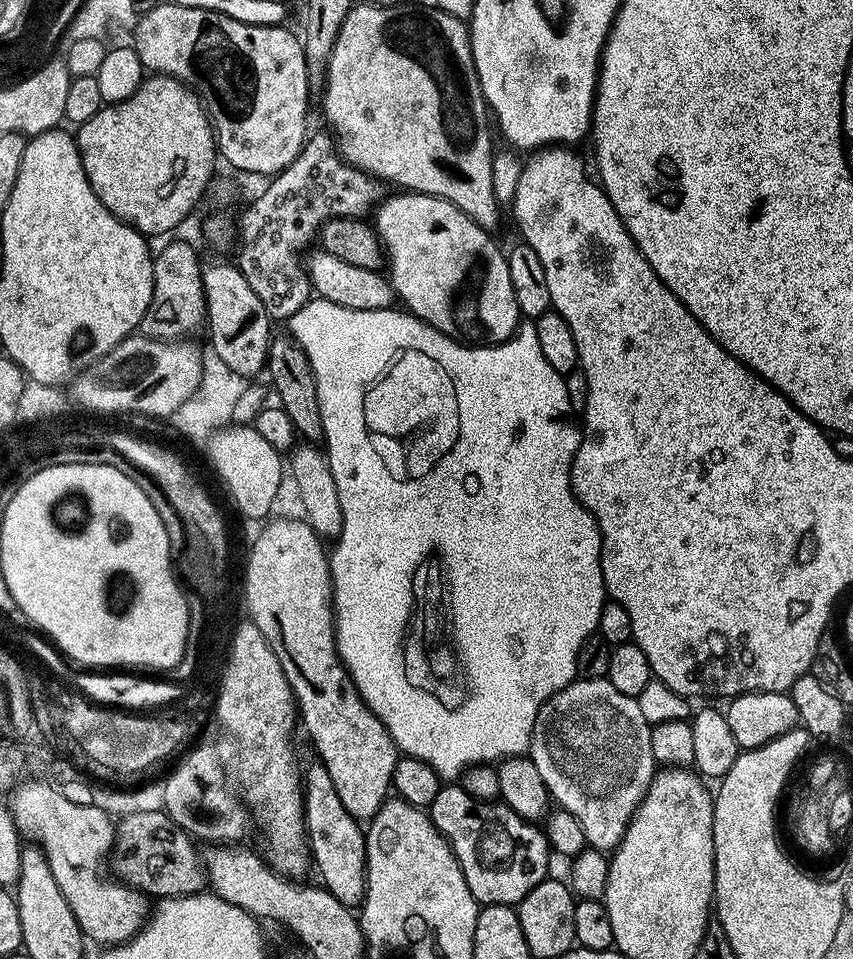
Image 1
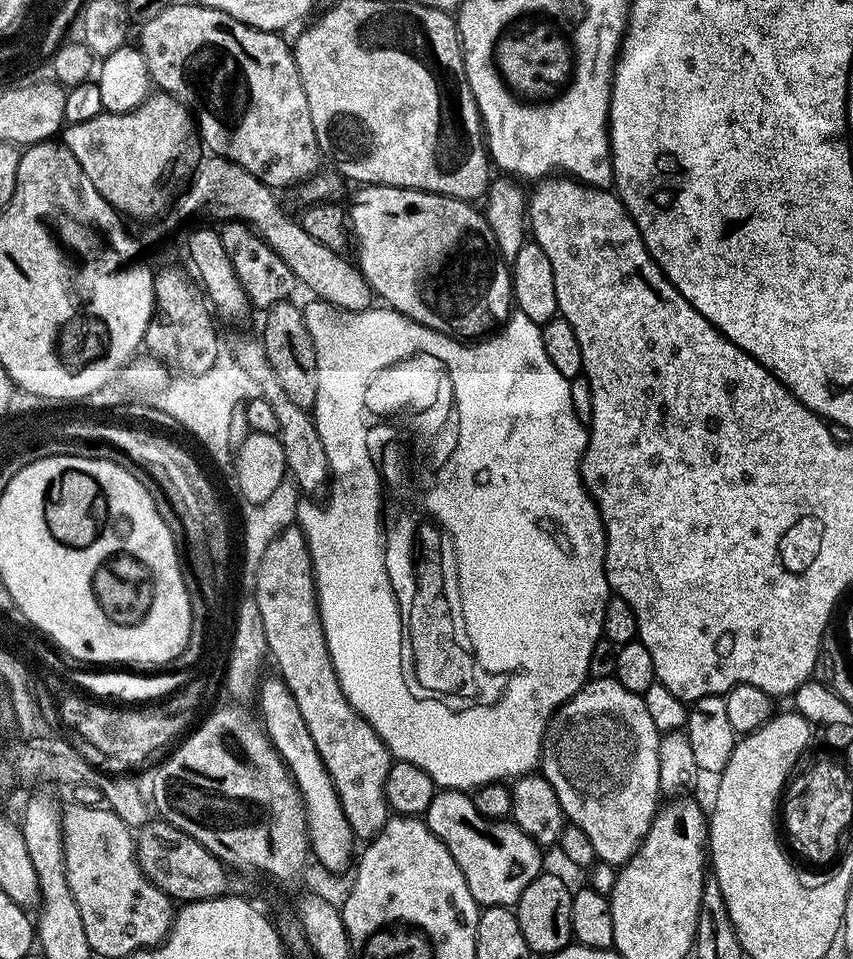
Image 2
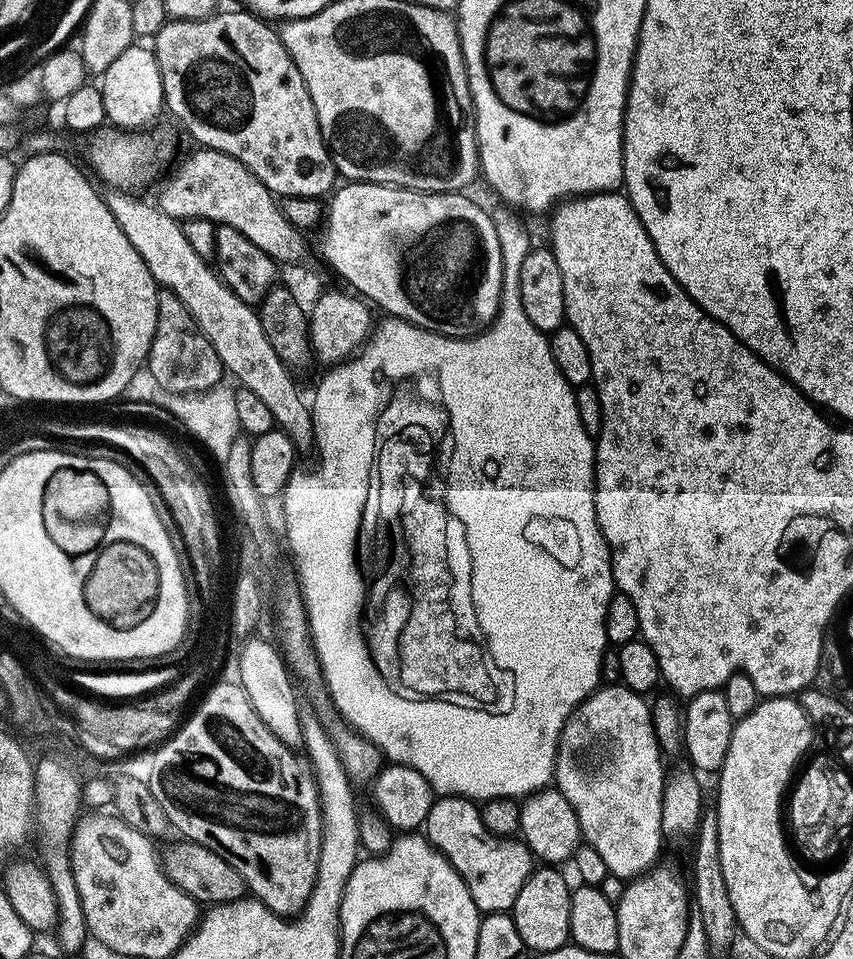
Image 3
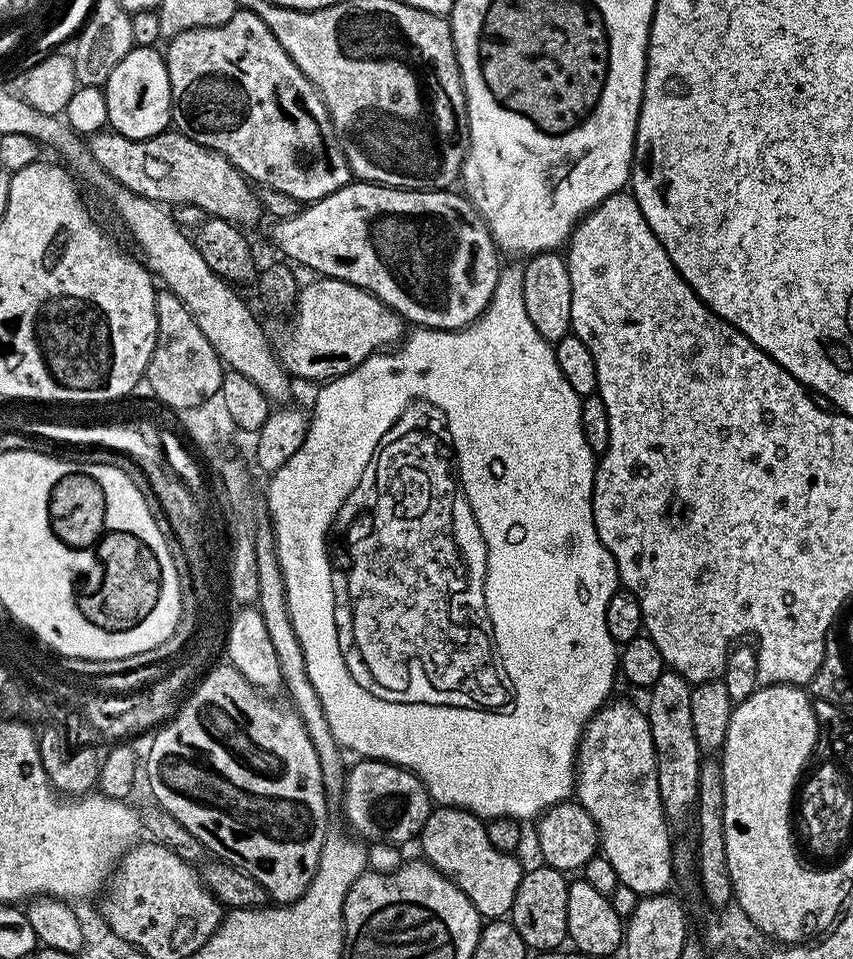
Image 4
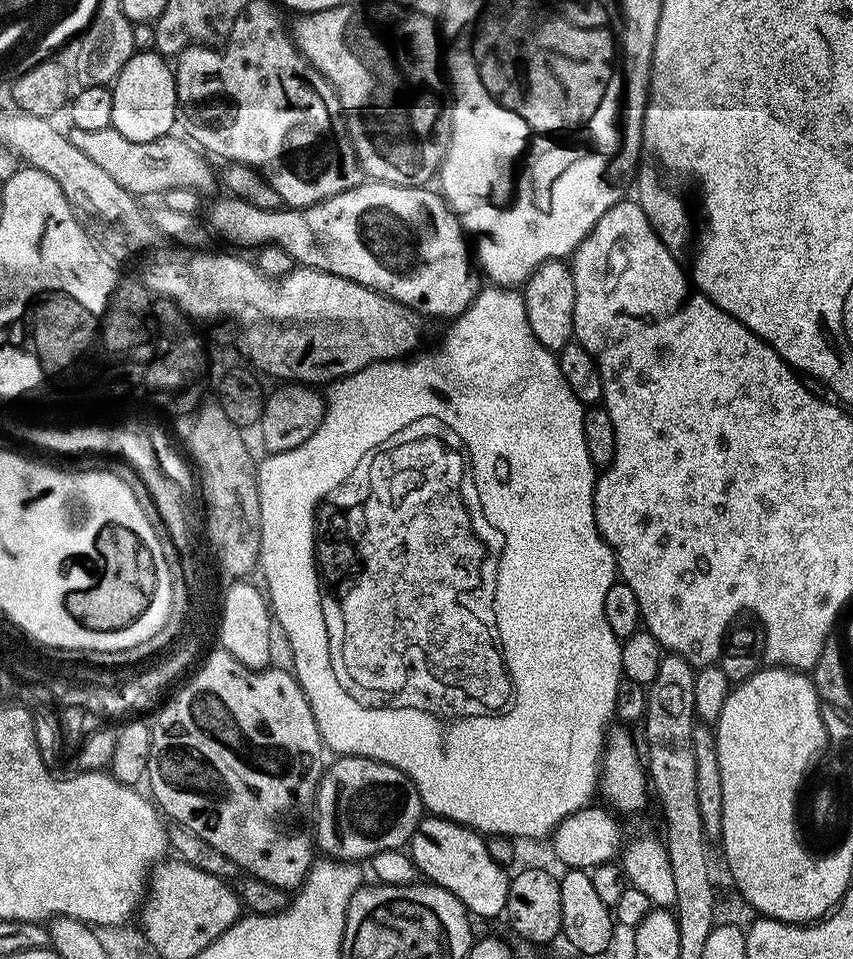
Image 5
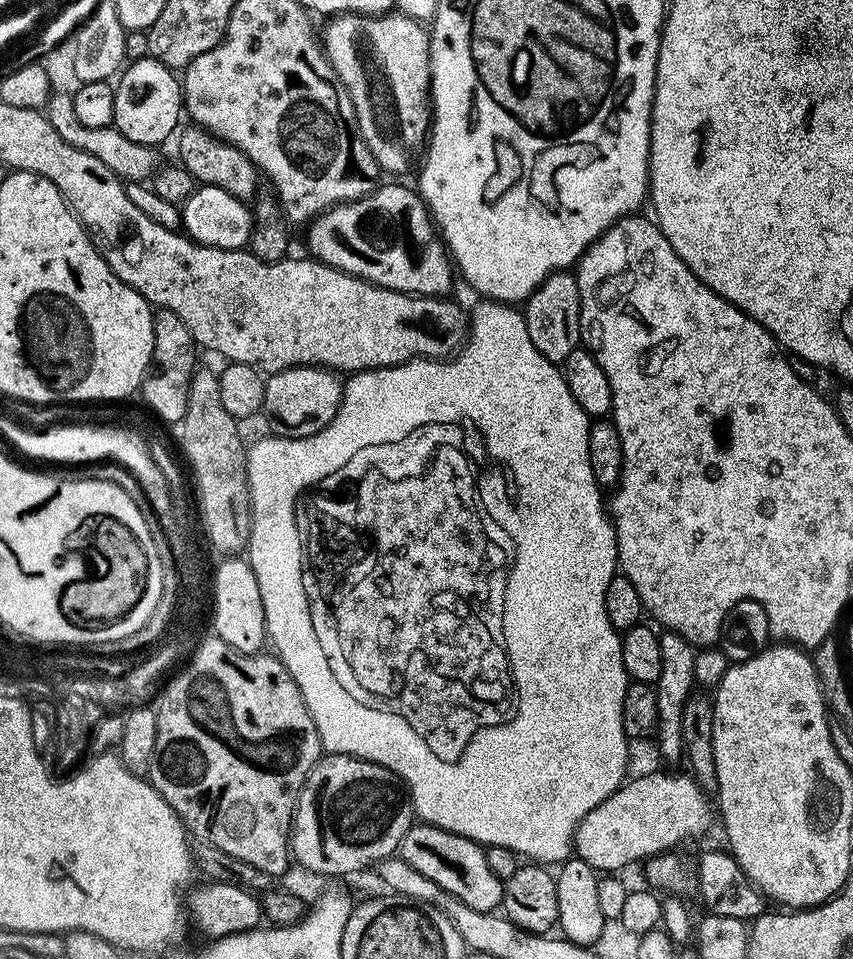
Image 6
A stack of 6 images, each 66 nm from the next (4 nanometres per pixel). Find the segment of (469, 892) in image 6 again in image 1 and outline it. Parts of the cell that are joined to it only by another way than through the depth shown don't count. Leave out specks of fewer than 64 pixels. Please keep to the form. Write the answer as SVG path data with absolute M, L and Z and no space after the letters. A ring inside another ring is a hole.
M442 786L430 805L430 815L436 829L451 844L452 853L458 858L460 869L466 878L466 886L470 886L470 894L481 905L519 905L520 900L526 898L526 894L530 894L530 890L534 890L534 886L538 886L538 882L542 882L549 875L550 845L541 825L531 820L523 820L507 804L476 800L465 788L459 786Z

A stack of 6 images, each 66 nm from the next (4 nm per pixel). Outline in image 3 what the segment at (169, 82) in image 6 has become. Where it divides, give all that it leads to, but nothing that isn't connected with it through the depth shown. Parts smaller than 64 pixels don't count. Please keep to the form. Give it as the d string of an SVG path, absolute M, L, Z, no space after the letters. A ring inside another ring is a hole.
M133 42L129 48L110 65L110 70L102 74L104 81L98 87L105 106L107 123L120 130L144 130L165 111L162 74L158 70L155 51L140 42ZM112 123L112 124L111 124Z

